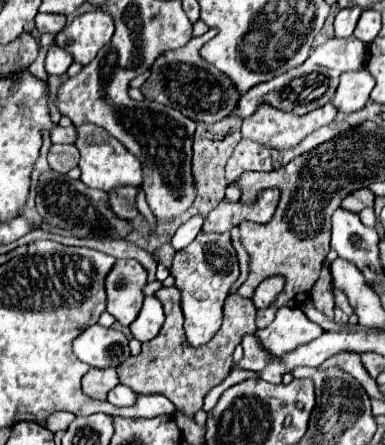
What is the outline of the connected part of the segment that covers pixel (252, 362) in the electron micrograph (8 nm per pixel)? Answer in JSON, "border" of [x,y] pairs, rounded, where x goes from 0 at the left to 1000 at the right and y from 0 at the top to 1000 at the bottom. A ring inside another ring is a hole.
{"border":[[[647,751],[647,755],[636,755],[631,760],[631,769],[626,769],[626,778],[631,778],[631,787],[636,787],[636,796],[631,796],[631,804],[621,809],[621,813],[610,813],[605,818],[605,827],[626,827],[626,831],[678,831],[688,818],[694,818],[694,809],[704,804],[683,782],[673,782],[668,778],[673,773],[673,764],[662,764],[662,755],[657,751]]]}

